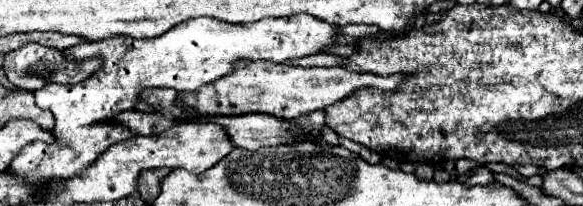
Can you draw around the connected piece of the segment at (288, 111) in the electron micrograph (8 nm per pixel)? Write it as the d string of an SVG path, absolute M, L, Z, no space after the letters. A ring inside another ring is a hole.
M237 61L233 73L213 81L213 85L203 85L193 93L181 93L181 101L205 115L245 115L245 113L267 113L275 117L295 119L303 113L313 113L325 109L363 87L377 87L383 91L395 89L401 75L381 77L375 73L357 73L347 67L293 67L273 61Z

